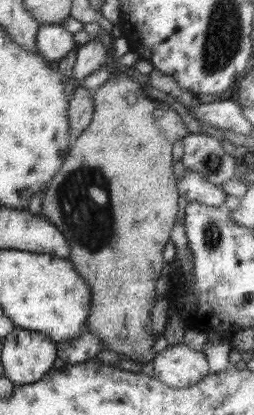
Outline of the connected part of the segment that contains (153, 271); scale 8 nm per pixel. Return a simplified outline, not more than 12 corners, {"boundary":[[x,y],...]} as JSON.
{"boundary":[[127,71],[42,199],[96,290],[84,331],[146,366],[190,133]]}

